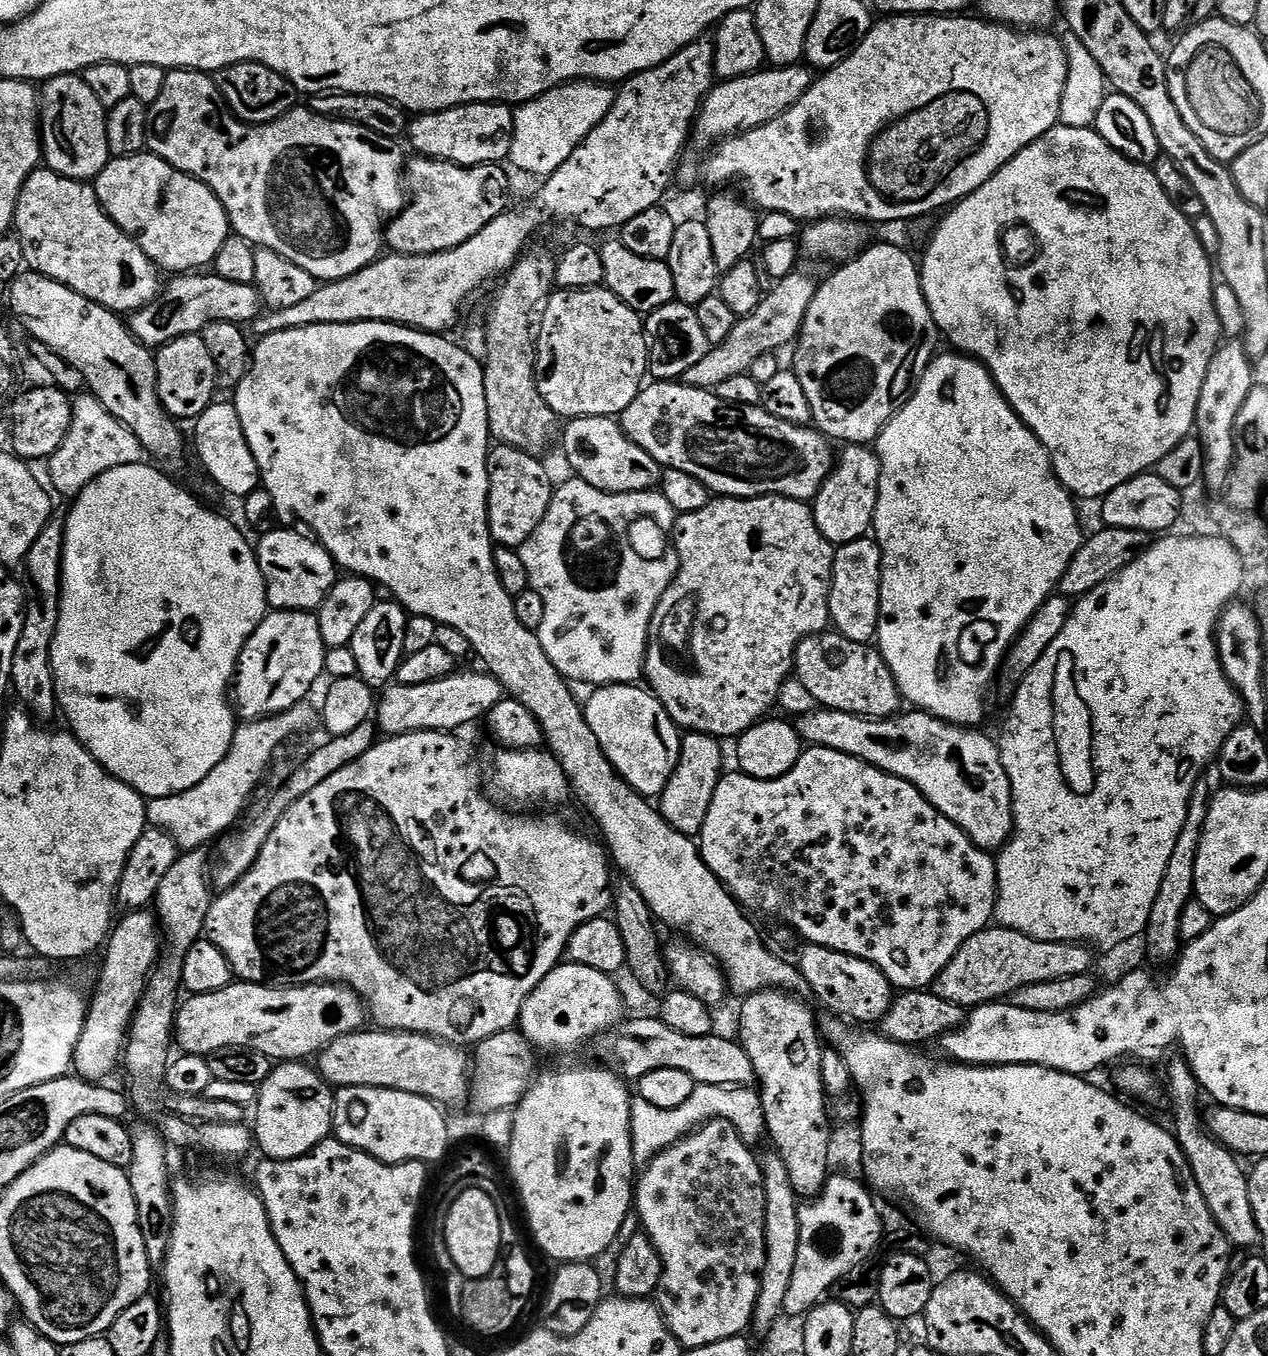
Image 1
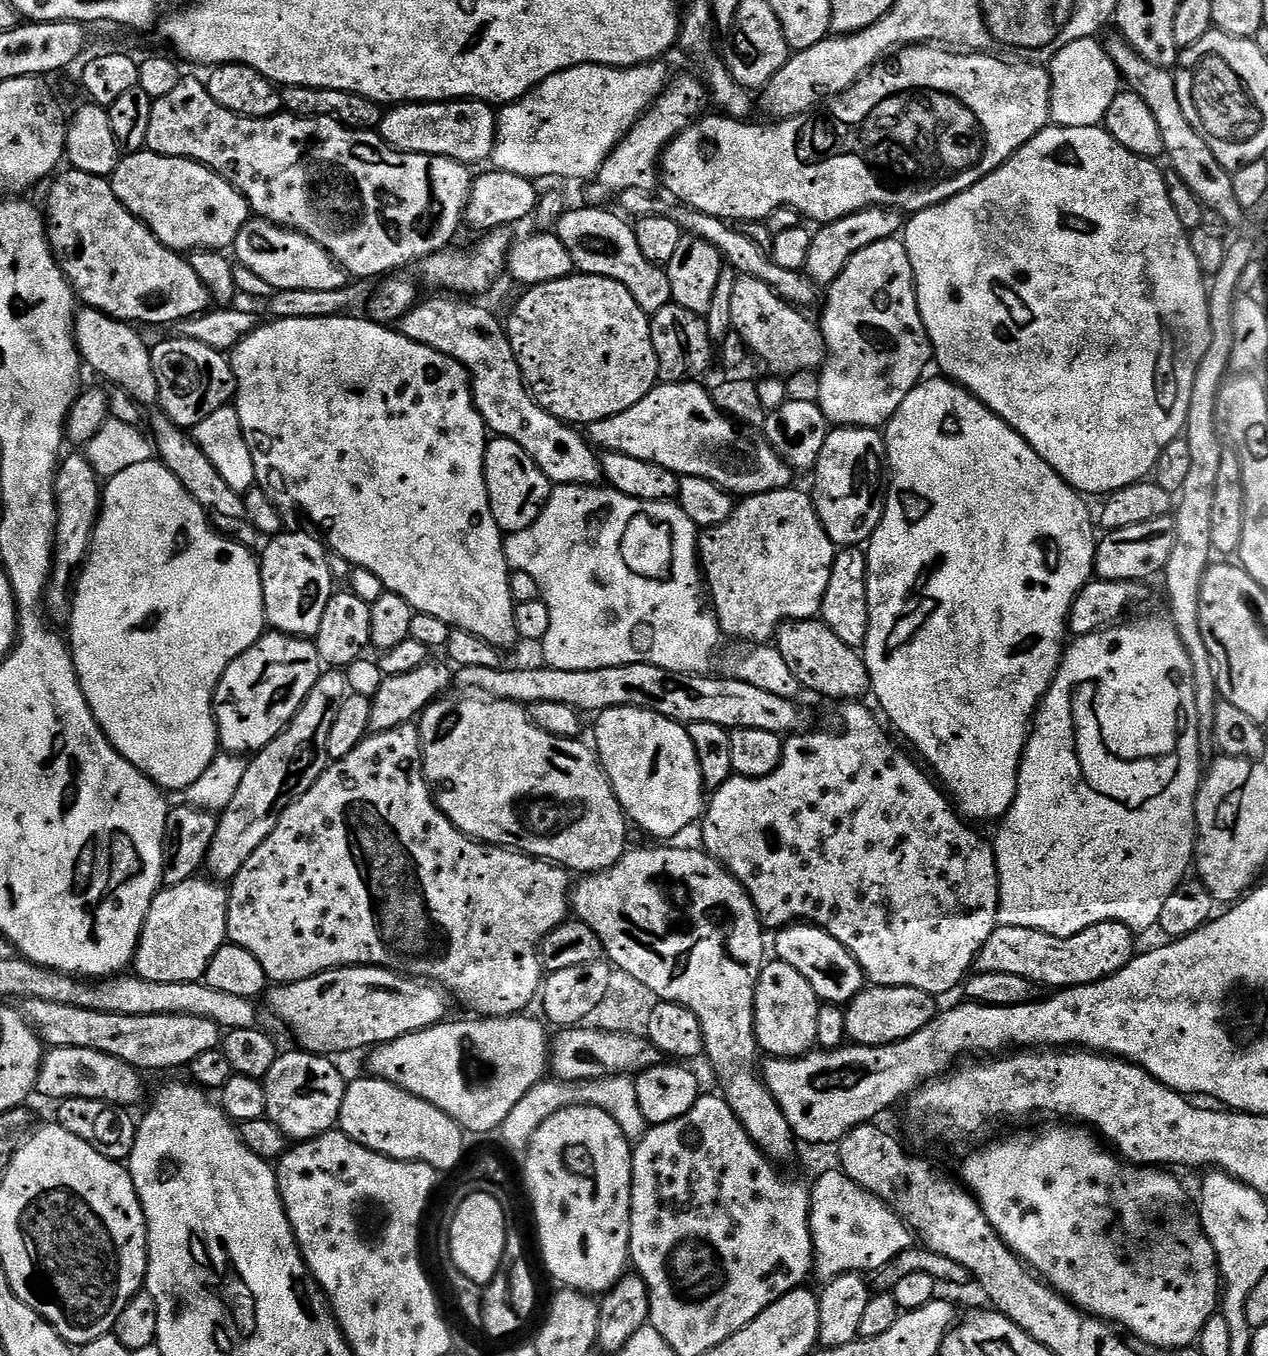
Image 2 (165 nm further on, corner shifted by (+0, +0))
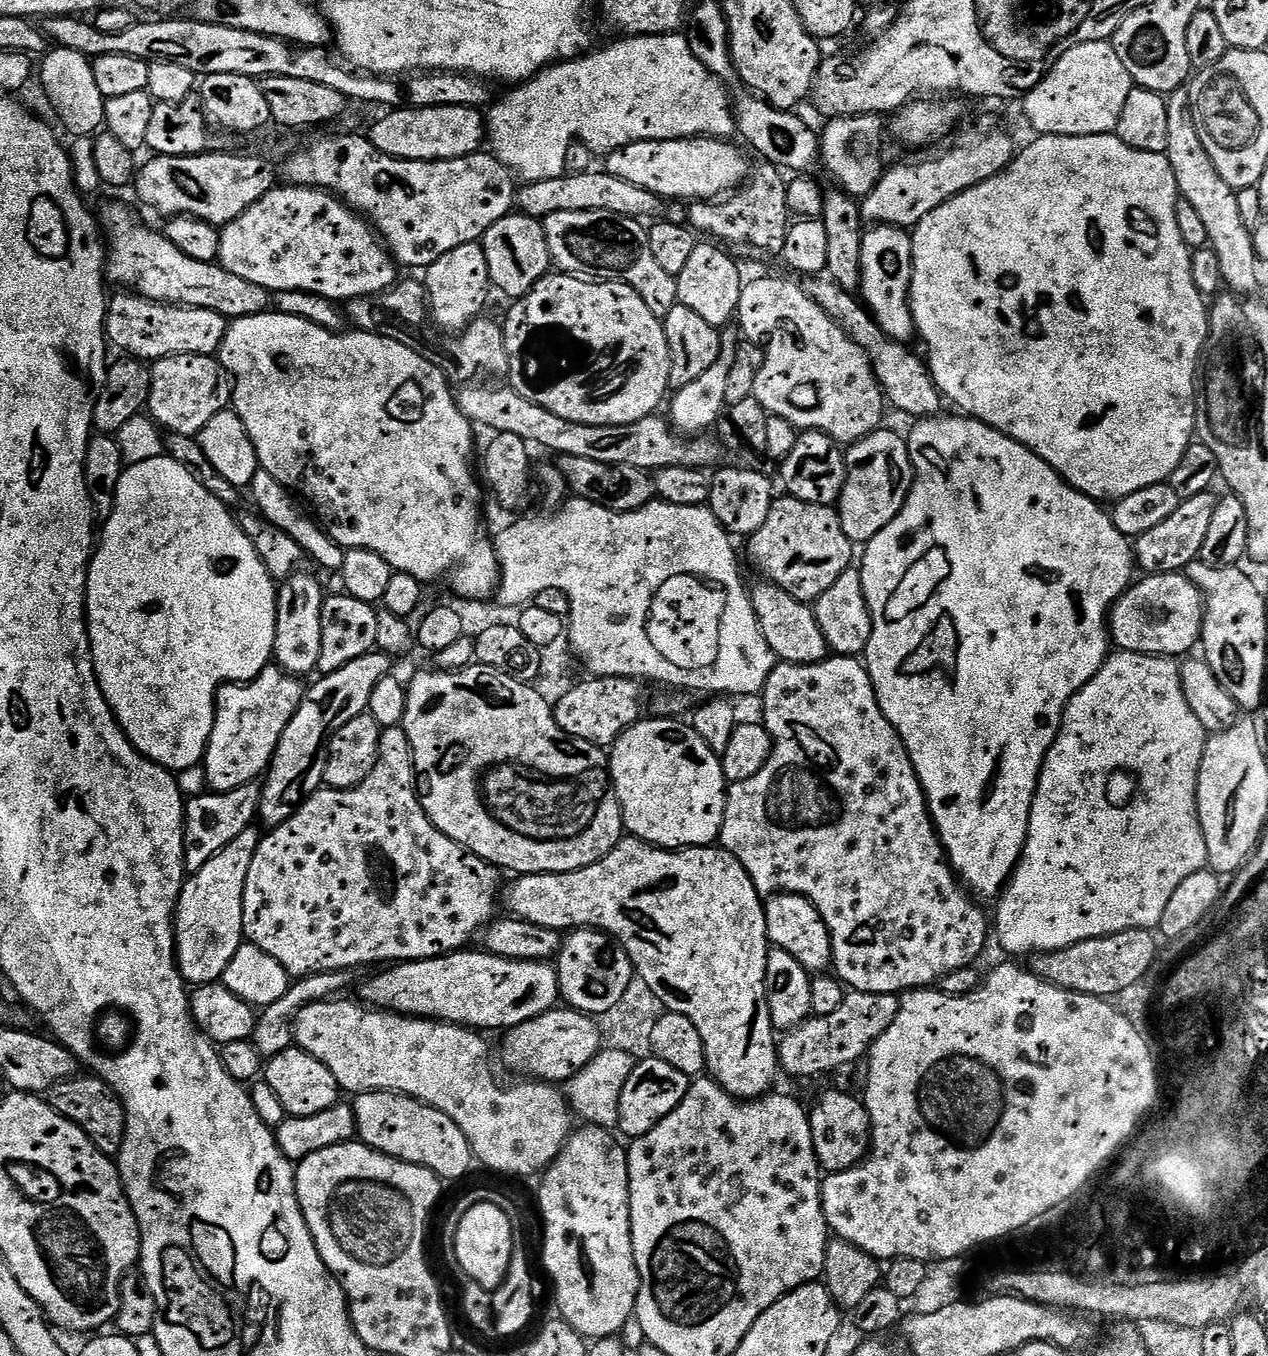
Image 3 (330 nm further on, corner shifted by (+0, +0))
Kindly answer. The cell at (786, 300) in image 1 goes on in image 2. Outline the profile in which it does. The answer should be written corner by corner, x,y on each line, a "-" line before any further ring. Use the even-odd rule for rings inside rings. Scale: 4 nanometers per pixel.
867,208
850,214
846,218
835,220
834,223
825,224
819,227
813,235
805,268
806,275
817,286
831,286
838,278
838,274
842,274
842,270
849,264
850,258
858,254
858,250
879,240
899,237
901,232
901,213
891,208

